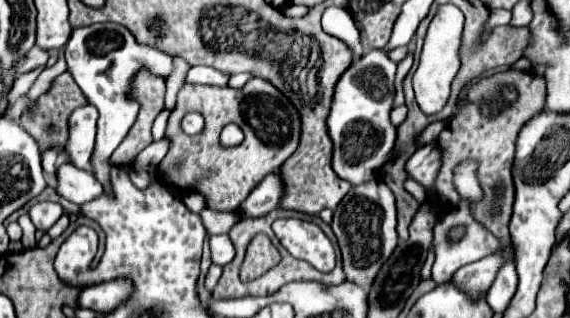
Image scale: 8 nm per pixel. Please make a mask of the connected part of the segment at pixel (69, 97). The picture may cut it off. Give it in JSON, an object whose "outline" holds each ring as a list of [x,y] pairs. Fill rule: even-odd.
{"outline":[[[63,72],[63,74],[57,76],[57,80],[51,84],[49,92],[45,92],[45,96],[39,96],[39,98],[35,100],[35,104],[37,104],[37,112],[33,112],[31,118],[25,116],[25,114],[21,114],[21,128],[25,128],[25,130],[39,142],[39,150],[41,150],[41,152],[45,152],[45,146],[51,144],[51,140],[53,140],[53,144],[59,144],[57,150],[63,154],[63,162],[65,162],[65,164],[71,164],[69,156],[65,154],[65,136],[63,136],[63,132],[67,130],[69,112],[73,112],[75,108],[81,108],[81,106],[87,106],[87,104],[89,104],[89,102],[85,100],[83,92],[77,88],[73,76],[71,76],[69,72]],[[51,124],[53,124],[53,128],[57,128],[57,130],[53,130],[53,134],[49,136],[45,130],[51,128]]]}

